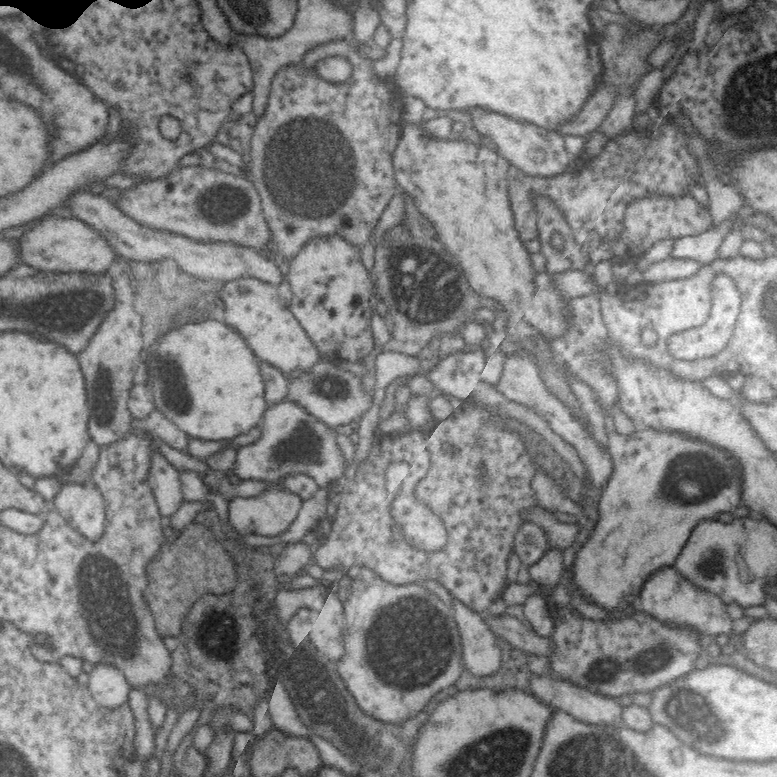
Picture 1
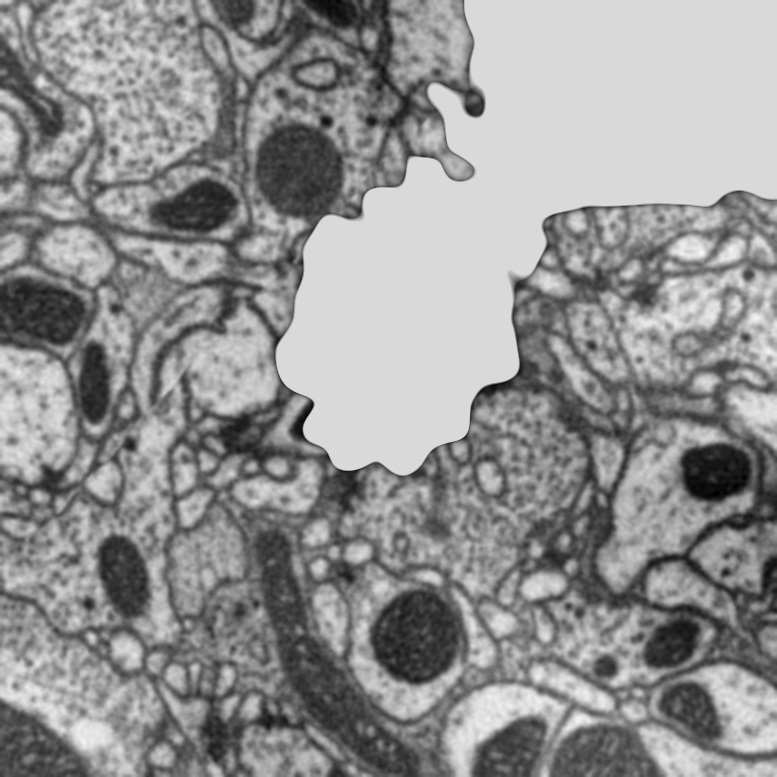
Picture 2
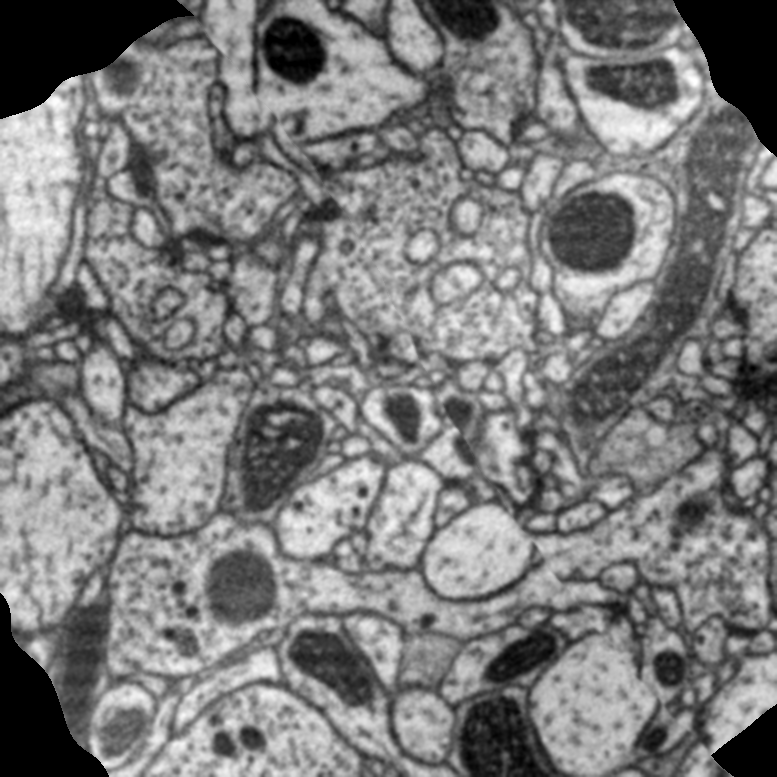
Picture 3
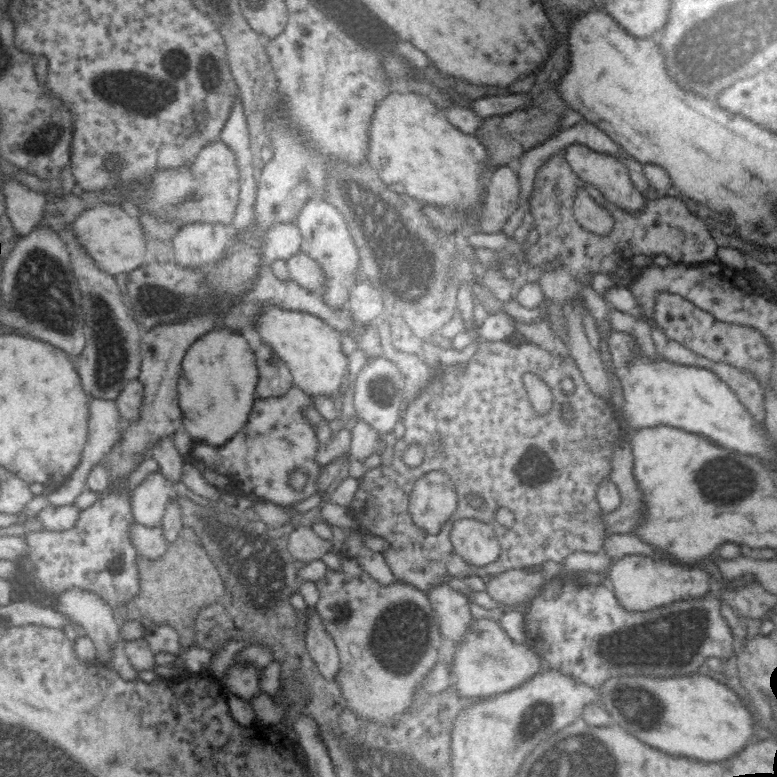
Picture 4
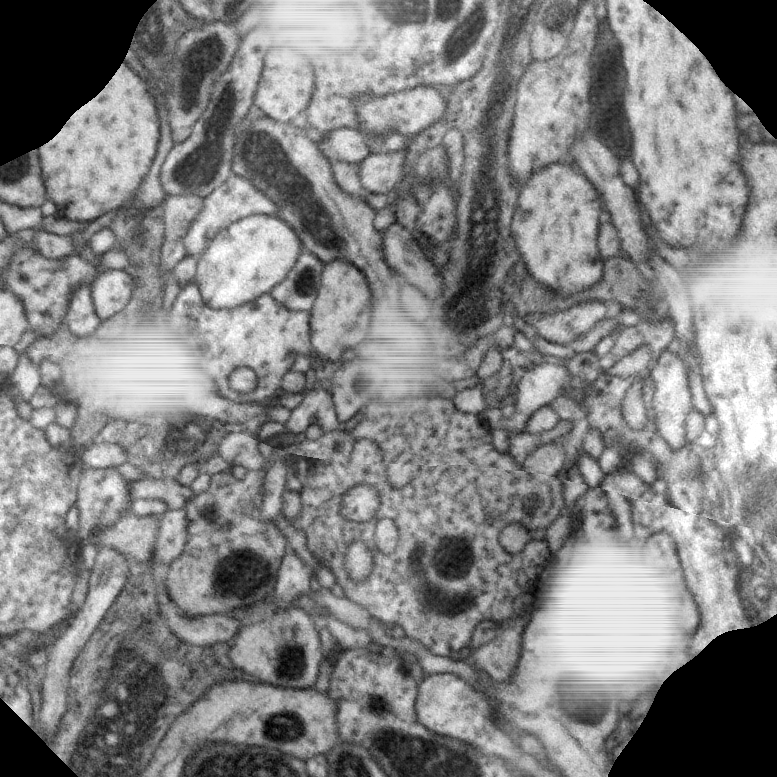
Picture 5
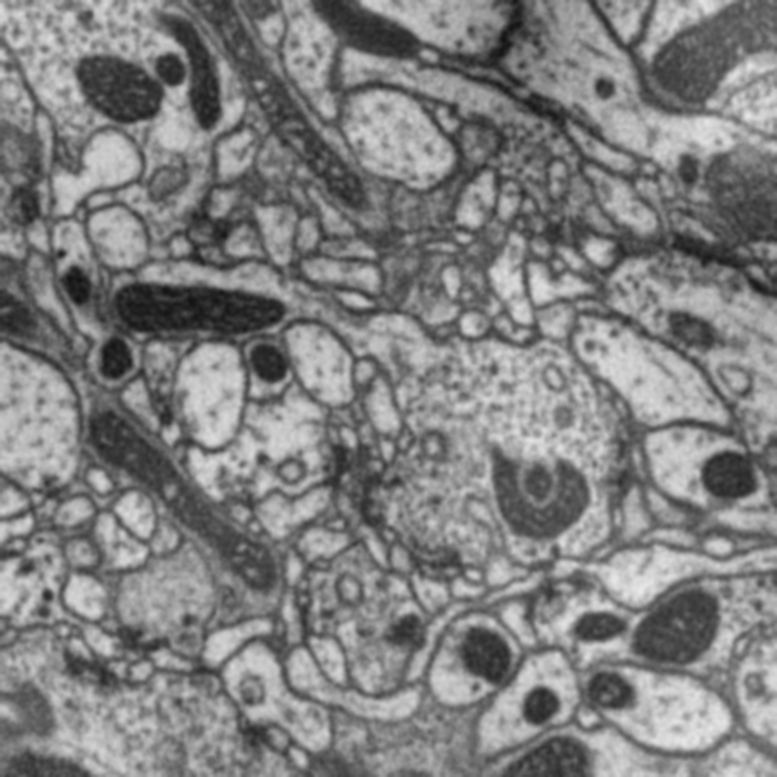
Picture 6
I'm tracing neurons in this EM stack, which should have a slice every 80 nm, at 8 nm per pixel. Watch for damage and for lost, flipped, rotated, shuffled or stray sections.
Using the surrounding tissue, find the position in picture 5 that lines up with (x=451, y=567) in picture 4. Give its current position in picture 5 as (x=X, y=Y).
(x=324, y=563)

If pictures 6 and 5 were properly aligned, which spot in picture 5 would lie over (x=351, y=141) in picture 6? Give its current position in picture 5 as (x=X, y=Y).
(x=520, y=183)

